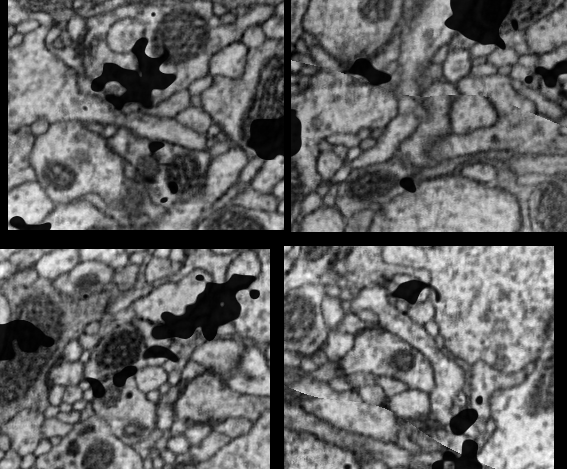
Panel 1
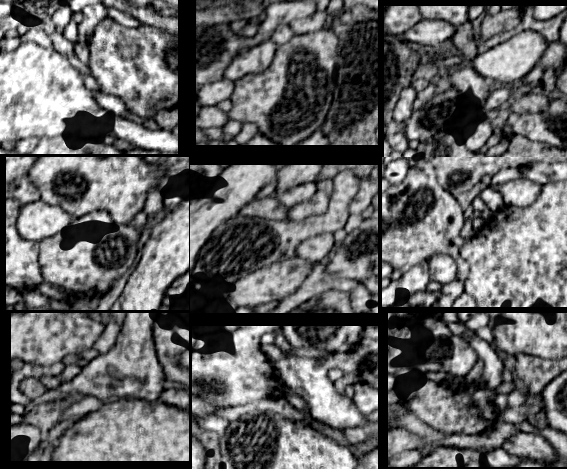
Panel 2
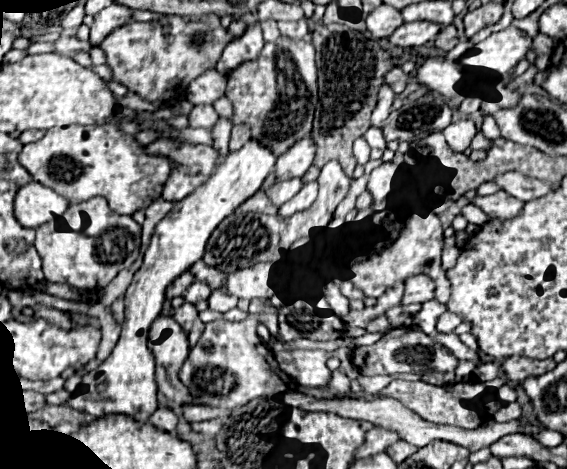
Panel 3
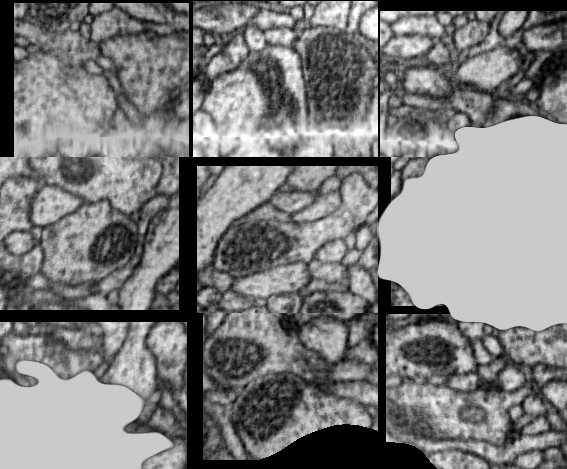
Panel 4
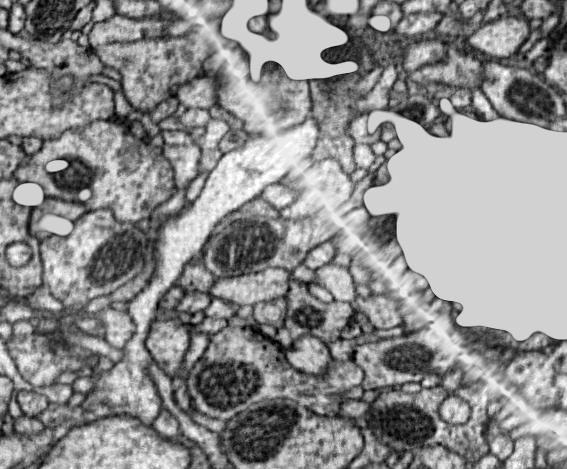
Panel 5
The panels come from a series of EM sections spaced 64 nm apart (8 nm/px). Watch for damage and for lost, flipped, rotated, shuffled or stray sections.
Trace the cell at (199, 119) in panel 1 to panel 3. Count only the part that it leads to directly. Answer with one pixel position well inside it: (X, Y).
(203, 116)

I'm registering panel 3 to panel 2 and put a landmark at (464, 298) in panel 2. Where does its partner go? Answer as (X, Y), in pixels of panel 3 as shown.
(448, 312)

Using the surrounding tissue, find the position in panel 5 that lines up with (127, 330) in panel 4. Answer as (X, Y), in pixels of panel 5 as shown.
(126, 333)

